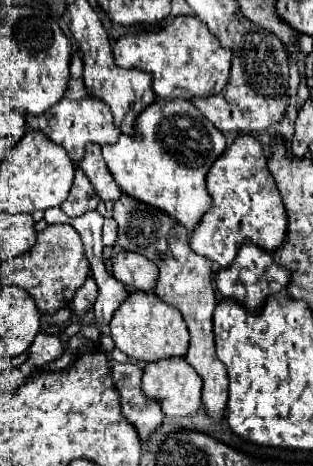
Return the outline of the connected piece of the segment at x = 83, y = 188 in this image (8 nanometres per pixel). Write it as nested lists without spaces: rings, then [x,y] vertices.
[[[76,169],[76,177],[74,177],[74,185],[70,189],[70,195],[60,205],[62,211],[70,217],[76,217],[86,211],[94,211],[98,207],[98,203],[100,203],[100,199],[98,199],[98,195],[94,195],[90,181],[86,179],[86,175],[82,175],[80,169]]]

